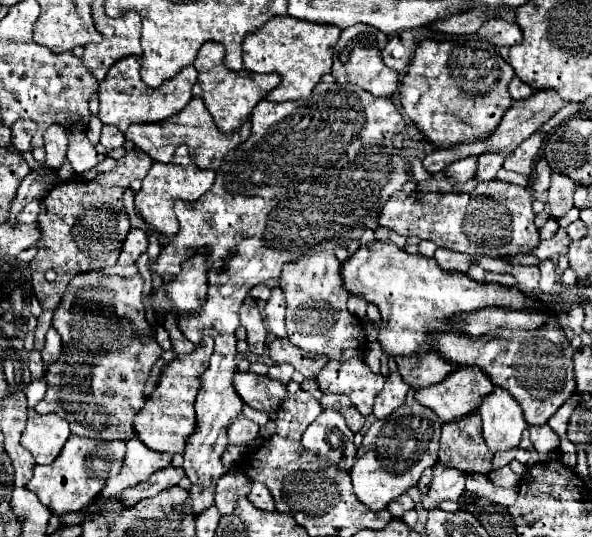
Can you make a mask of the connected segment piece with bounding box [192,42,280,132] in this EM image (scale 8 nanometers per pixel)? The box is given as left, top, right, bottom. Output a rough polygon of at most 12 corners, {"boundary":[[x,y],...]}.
{"boundary":[[224,46],[198,50],[192,88],[220,132],[236,132],[280,84],[276,72],[228,70]]}

